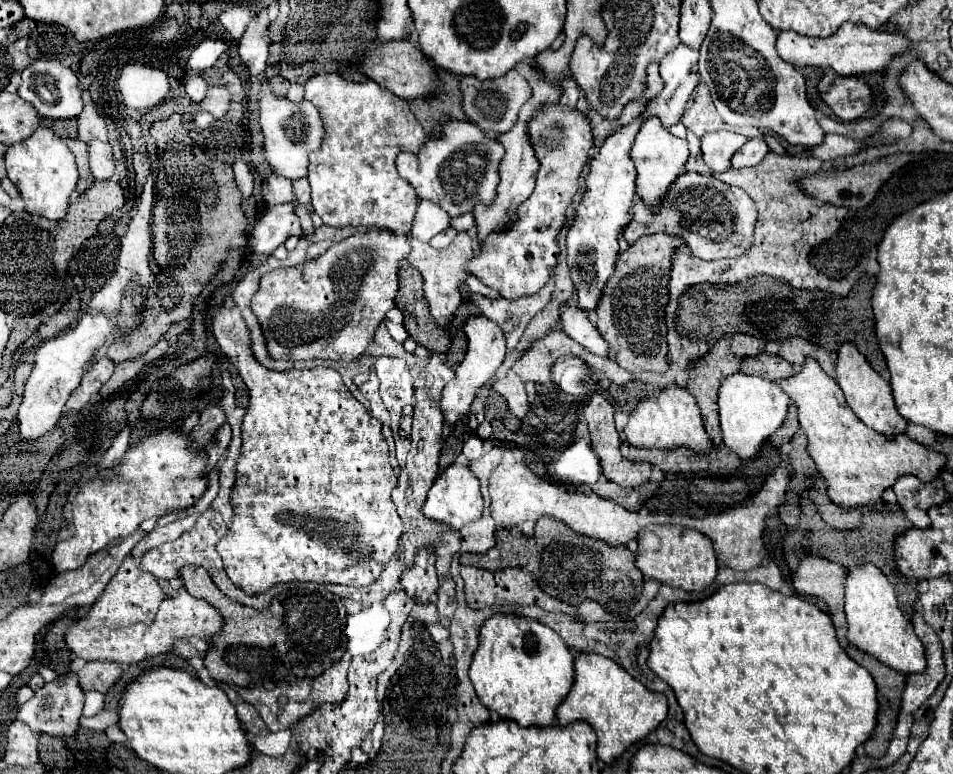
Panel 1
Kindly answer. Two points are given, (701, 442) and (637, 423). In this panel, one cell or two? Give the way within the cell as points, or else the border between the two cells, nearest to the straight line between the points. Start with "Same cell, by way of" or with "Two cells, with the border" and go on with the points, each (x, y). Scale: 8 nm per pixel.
Same cell, by way of (681, 425)

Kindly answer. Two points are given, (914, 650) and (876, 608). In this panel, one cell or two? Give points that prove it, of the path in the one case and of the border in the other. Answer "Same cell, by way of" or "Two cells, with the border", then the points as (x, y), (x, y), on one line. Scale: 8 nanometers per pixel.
Same cell, by way of (902, 636)

